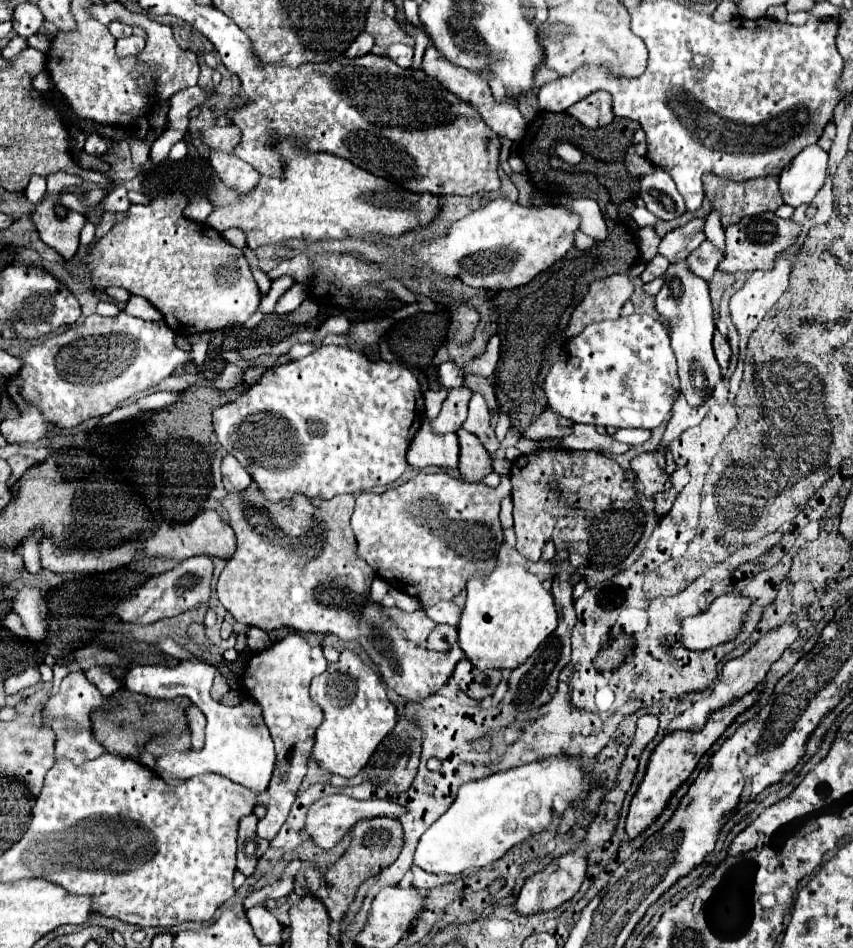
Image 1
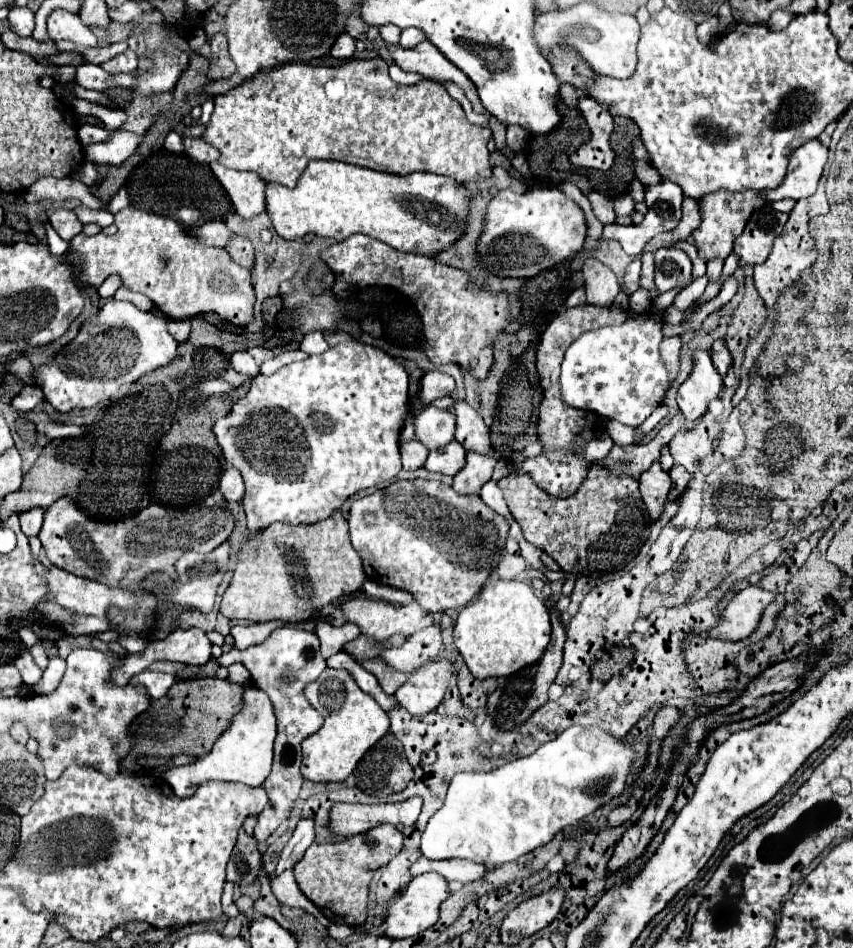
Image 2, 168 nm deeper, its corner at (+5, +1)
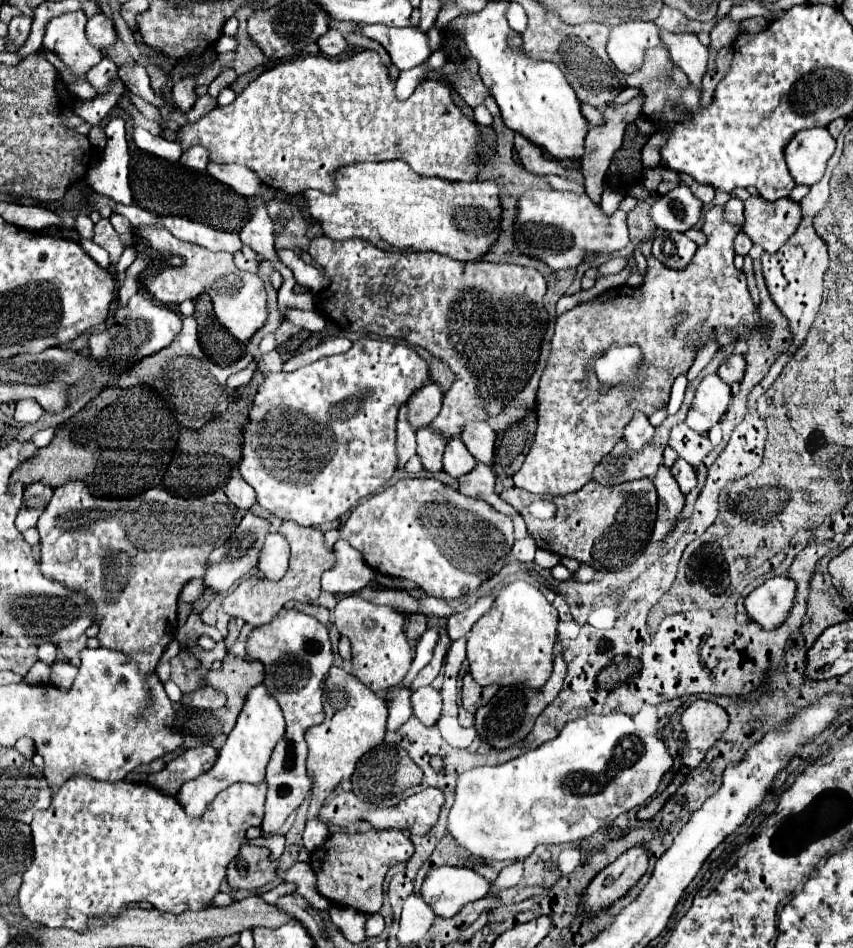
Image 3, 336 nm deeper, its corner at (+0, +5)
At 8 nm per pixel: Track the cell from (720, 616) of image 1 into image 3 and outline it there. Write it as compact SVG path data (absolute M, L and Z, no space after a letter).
M772 577L764 585L756 587L744 601L746 611L754 623L762 629L780 627L792 605L796 595L796 581L790 577Z

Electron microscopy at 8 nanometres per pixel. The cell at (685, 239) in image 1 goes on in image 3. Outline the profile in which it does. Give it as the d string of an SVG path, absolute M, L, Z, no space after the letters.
M682 175L680 179L682 179L682 183L684 183L686 187L690 187L690 191L692 191L702 203L710 203L710 201L714 199L714 187L708 187L708 185L704 185L704 183L696 183L690 175Z

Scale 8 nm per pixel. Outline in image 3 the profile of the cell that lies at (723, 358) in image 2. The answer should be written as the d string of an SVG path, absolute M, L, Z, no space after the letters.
M730 355L728 361L720 365L718 375L720 375L720 379L724 379L724 383L732 385L732 383L738 383L738 381L744 377L744 369L746 369L744 357L740 357L740 355Z

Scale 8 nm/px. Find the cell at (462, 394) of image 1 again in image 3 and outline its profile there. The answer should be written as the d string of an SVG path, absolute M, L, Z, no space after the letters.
M422 427L418 433L418 457L422 459L422 467L426 471L438 473L442 471L442 453L446 447L446 439L442 439L438 433L432 433L428 427Z

